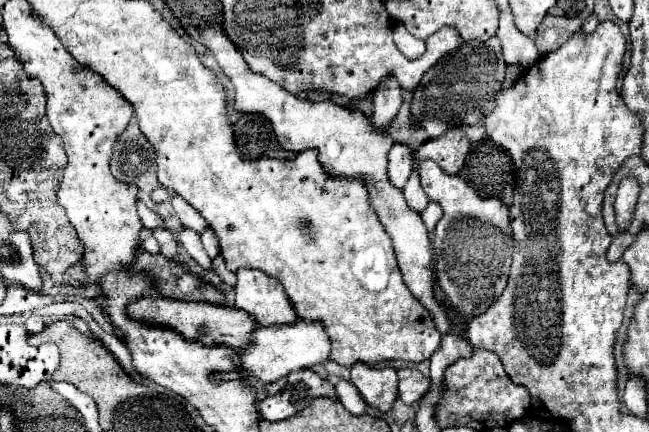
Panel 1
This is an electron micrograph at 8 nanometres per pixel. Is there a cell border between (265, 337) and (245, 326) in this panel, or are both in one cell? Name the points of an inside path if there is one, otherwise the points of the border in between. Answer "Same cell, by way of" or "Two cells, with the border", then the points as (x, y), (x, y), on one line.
Two cells, with the border (239, 349), (245, 350), (246, 348), (252, 346), (252, 336), (256, 333), (256, 330), (259, 328), (259, 326)

